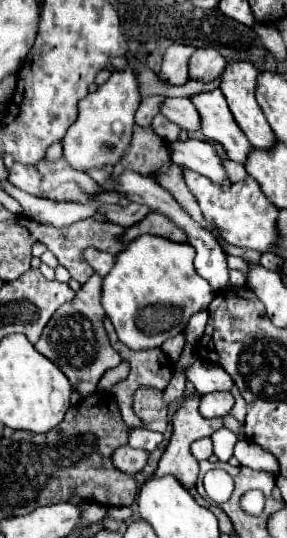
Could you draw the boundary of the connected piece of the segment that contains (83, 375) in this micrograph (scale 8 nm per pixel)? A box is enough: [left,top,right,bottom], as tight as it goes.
[34,274,122,396]

